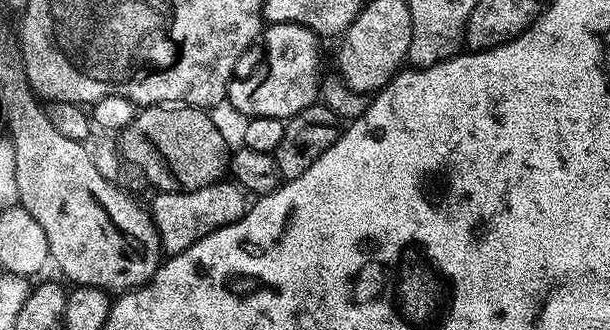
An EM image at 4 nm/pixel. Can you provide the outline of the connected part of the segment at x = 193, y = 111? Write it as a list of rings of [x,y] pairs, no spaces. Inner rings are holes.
[[[146,106],[128,127],[120,131],[120,157],[138,166],[161,192],[170,189],[174,183],[178,190],[198,190],[222,181],[227,174],[231,150],[225,147],[225,138],[209,114],[212,113],[200,106]]]

